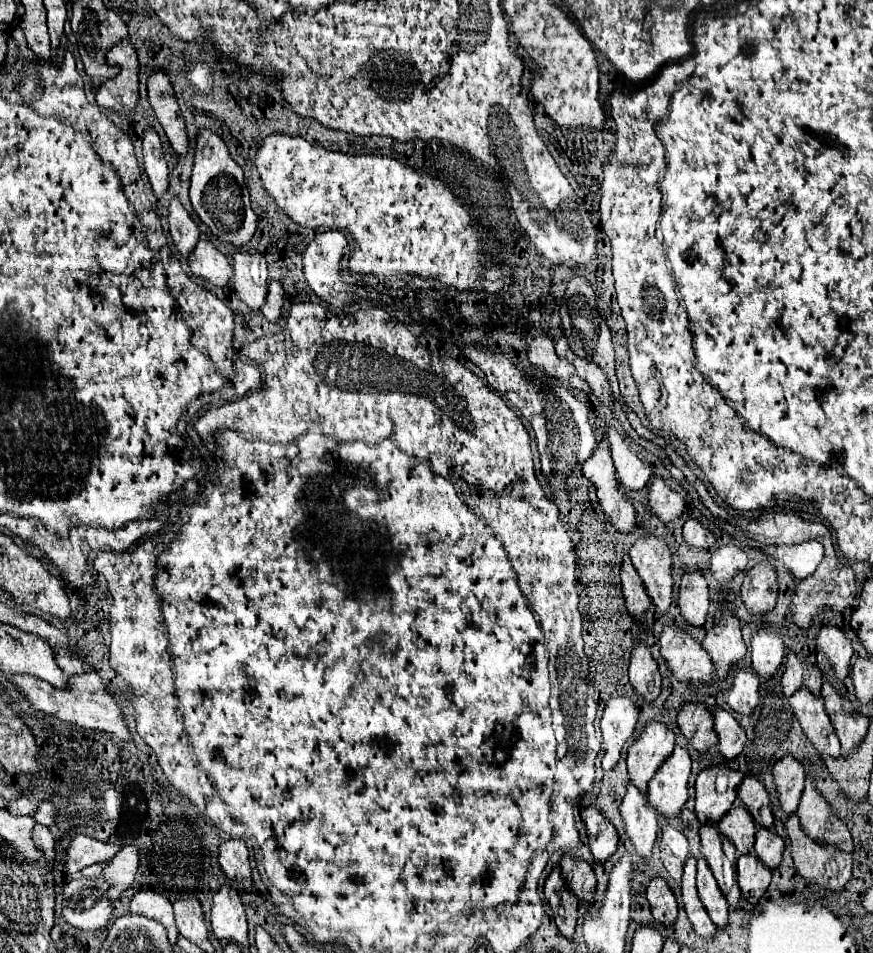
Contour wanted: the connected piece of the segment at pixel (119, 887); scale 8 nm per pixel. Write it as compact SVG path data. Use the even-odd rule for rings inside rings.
M134 845L122 847L112 859L102 863L102 879L110 885L108 897L114 901L118 899L126 889L130 889L136 869L138 869L138 851Z

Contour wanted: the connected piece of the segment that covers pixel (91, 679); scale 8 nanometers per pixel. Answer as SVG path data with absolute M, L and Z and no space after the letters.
M84 673L84 675L72 675L68 679L68 689L56 689L54 685L50 685L44 679L32 677L32 675L8 675L10 681L16 683L18 691L30 701L30 705L50 717L58 717L60 721L84 727L84 729L94 729L94 731L108 731L108 733L116 733L122 739L130 739L130 731L124 723L122 717L122 707L116 701L116 695L112 695L108 691L108 687L102 683L98 673Z

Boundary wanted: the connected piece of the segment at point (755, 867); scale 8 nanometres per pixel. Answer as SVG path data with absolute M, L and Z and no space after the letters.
M740 855L736 865L736 877L742 897L756 905L770 885L772 871L764 869L764 865L754 855Z

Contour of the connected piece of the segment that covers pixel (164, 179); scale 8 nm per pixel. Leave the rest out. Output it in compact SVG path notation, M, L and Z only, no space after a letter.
M146 129L144 133L144 171L154 195L160 199L168 189L168 163L162 153L160 137L154 129Z

